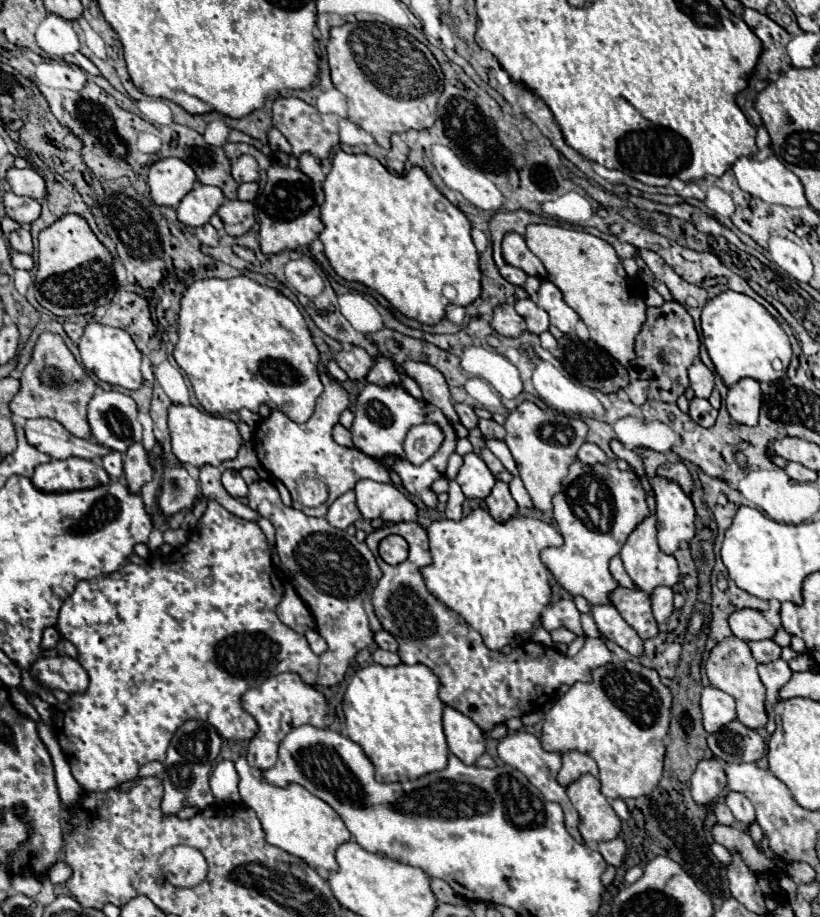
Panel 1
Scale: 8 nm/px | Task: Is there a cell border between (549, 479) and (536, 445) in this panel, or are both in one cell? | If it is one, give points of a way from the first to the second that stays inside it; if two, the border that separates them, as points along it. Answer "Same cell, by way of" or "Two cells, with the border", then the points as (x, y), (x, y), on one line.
Same cell, by way of (544, 459)

